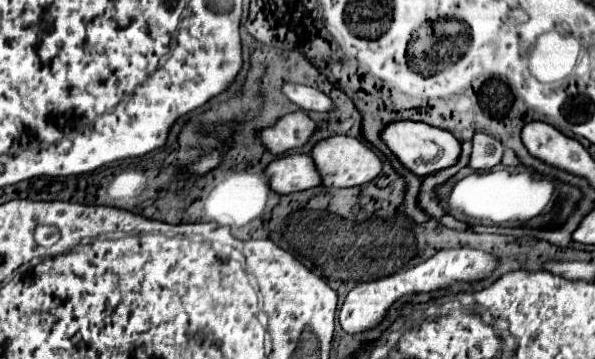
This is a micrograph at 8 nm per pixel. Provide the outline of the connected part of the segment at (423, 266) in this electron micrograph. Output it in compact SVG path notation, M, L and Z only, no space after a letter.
M473 248L441 250L433 258L429 258L427 262L421 262L419 266L415 266L407 272L399 272L399 274L393 274L393 276L387 276L387 278L381 278L381 280L365 282L365 284L357 284L347 294L347 298L341 306L341 312L339 312L341 326L347 334L357 334L357 332L369 330L375 324L379 324L379 320L385 316L385 312L391 304L407 300L409 294L431 292L431 290L445 288L445 286L451 286L451 284L475 282L475 280L485 278L495 266L497 266L495 258L491 258L491 254L487 254L483 250L473 250Z

